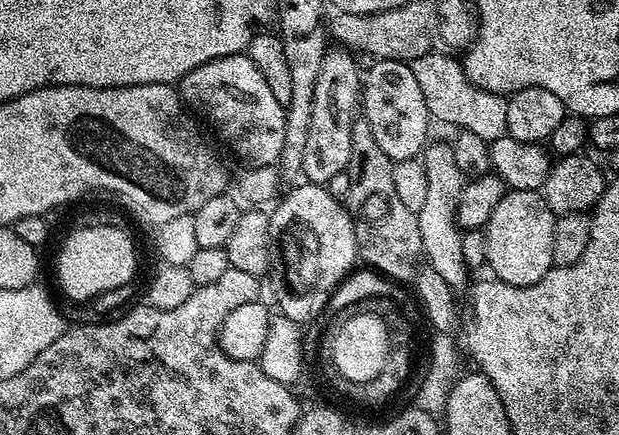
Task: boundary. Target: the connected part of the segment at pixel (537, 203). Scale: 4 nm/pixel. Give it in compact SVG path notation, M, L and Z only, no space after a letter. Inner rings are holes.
M508 189L506 196L493 208L485 227L487 266L500 282L514 286L531 286L553 268L553 224L556 215L547 207L538 190Z

